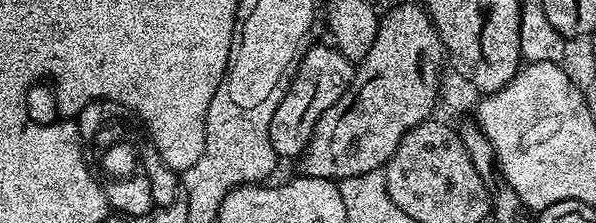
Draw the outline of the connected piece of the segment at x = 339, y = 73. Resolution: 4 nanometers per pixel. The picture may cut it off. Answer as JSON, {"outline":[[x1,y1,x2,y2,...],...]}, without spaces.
{"outline":[[315,45,308,53,306,50,300,56,291,78,291,86,285,91,281,103,277,103,273,119,269,119,269,139,276,158,302,157,313,135,313,127,317,127,321,115,325,115,325,111,329,111,329,107,333,107,333,103,337,103,337,99,341,99,341,95,345,95,351,86,352,62,347,61,338,49,327,45]]}

